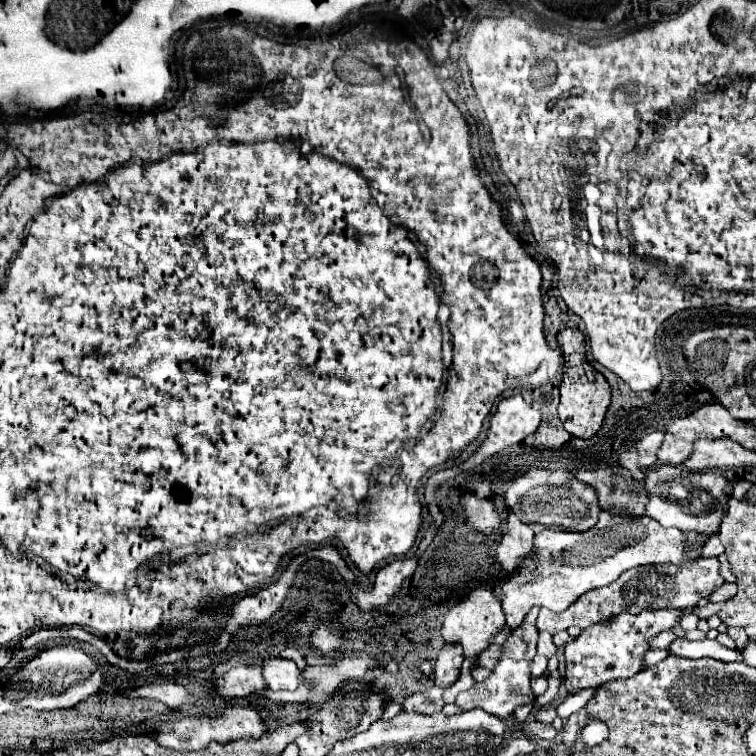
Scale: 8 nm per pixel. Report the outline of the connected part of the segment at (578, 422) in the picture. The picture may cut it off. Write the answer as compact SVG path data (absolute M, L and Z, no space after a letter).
M589 367L589 377L581 375L581 373L565 373L563 381L560 383L560 403L559 418L563 421L563 427L573 435L573 437L581 437L581 439L591 439L603 425L607 407L611 403L611 387L605 381L603 375L599 375Z

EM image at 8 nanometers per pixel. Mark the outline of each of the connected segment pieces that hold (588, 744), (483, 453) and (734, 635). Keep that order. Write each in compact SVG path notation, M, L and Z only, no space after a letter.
M589 721L581 731L579 731L579 737L575 741L575 751L585 751L585 749L591 749L593 745L599 745L607 739L609 731L607 731L607 725L603 721Z
M513 395L513 397L503 399L503 401L499 403L499 407L497 407L497 413L495 413L493 419L491 419L491 429L489 429L489 435L487 435L487 439L485 439L485 443L481 445L481 449L479 449L471 459L467 459L465 463L461 463L459 467L455 467L455 469L444 469L434 473L427 481L428 490L434 490L434 488L441 485L444 481L454 479L459 473L473 470L479 463L483 463L487 457L495 455L495 453L499 453L501 449L511 447L511 445L515 445L515 443L521 443L527 435L533 435L533 433L539 429L539 423L541 423L539 411L535 411L535 409L523 399L523 395Z
M729 629L727 633L729 633L729 637L735 641L735 649L737 649L737 651L743 651L745 645L747 645L745 641L749 641L747 633L745 633L743 629Z

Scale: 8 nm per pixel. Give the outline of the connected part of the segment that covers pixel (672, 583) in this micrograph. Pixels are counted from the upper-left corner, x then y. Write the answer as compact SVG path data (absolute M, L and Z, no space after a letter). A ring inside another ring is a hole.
M697 557L695 561L687 561L681 565L659 563L659 565L649 565L649 567L635 567L635 569L625 571L613 585L585 593L585 597L577 599L577 605L571 605L563 613L541 609L537 617L537 629L549 631L553 635L569 627L585 629L589 625L615 617L623 611L641 613L643 609L663 609L663 607L693 609L697 607L701 597L709 597L719 585L723 585L723 579L719 575L719 561L715 557L711 559Z

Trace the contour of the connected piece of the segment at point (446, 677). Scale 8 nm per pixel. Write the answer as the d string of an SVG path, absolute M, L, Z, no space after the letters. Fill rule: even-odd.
M445 645L435 661L435 667L433 667L435 685L441 689L451 687L461 675L461 665L463 665L461 649L457 649L455 645Z

